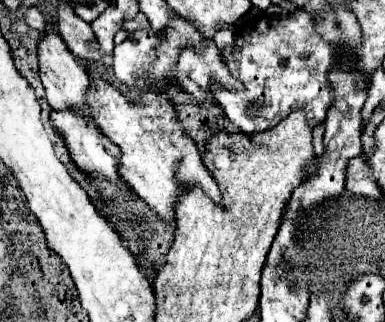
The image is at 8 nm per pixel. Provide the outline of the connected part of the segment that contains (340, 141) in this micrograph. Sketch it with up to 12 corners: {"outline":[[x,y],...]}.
{"outline":[[332,71],[336,103],[324,121],[318,175],[296,191],[298,211],[344,191],[362,155],[362,105],[352,75]]}

